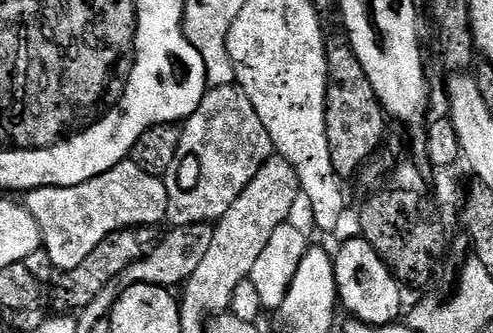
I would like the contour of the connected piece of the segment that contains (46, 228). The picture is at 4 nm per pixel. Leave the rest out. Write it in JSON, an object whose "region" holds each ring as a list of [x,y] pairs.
{"region":[[[128,159],[117,167],[97,175],[80,185],[73,187],[53,187],[46,185],[44,189],[32,189],[26,194],[27,210],[37,219],[39,230],[43,236],[42,248],[49,253],[53,263],[59,271],[66,271],[77,267],[88,255],[93,247],[100,245],[110,233],[119,229],[130,229],[137,225],[158,226],[167,221],[167,186],[160,178],[141,171]]]}

